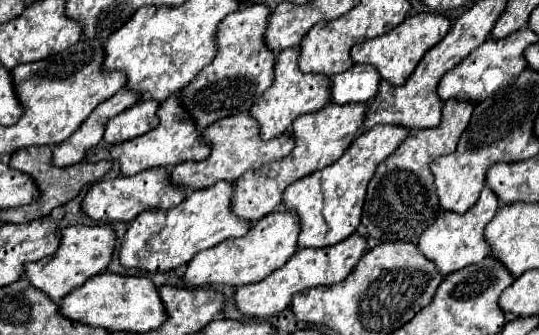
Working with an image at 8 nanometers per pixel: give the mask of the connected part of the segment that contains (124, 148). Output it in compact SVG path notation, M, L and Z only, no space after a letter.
M172 95L170 99L162 101L158 107L158 117L160 123L144 133L142 137L136 137L132 141L120 143L120 145L108 145L108 143L100 143L94 149L90 149L90 161L118 161L120 165L120 175L136 175L144 169L150 167L174 167L178 163L184 161L202 161L206 159L206 155L210 153L208 147L204 143L198 143L198 135L200 131L190 123L190 119L186 119L186 111L182 111L182 107L178 107L178 97Z

